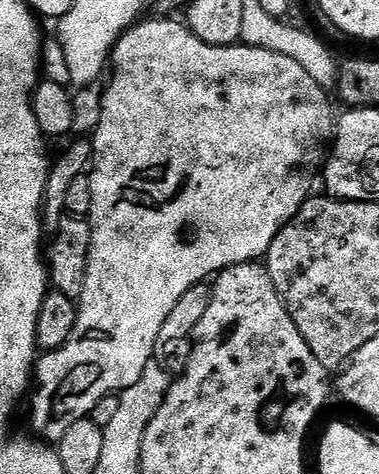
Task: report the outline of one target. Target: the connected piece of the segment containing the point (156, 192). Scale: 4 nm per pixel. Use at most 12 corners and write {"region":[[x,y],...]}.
{"region":[[143,19],[92,133],[64,438],[187,290],[265,257],[336,111],[297,62]]}

